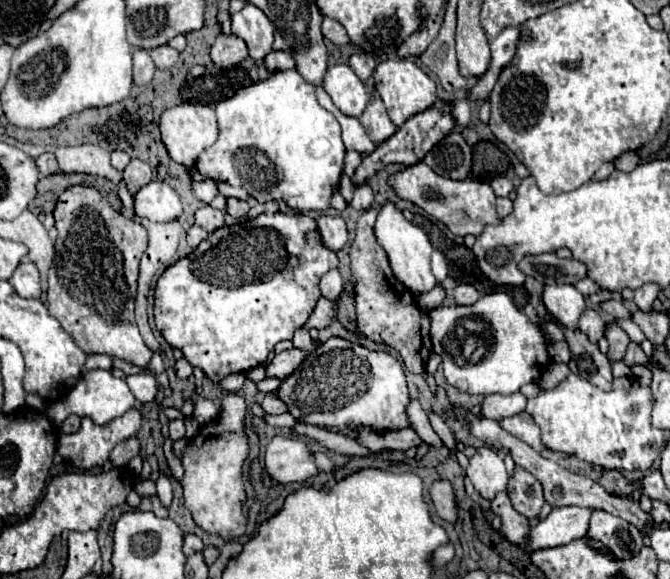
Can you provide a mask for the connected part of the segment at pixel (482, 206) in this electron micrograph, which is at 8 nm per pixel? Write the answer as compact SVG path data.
M418 162L418 164L406 168L404 172L390 176L390 184L394 186L394 190L400 198L414 202L424 212L428 212L430 216L444 222L458 236L466 236L466 234L478 236L486 224L498 224L500 222L498 214L494 212L496 196L494 196L490 184L486 184L486 182L442 178L436 172L432 172L426 164Z

